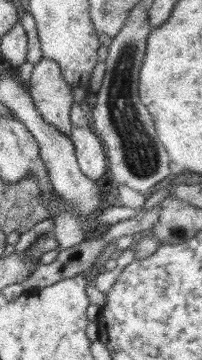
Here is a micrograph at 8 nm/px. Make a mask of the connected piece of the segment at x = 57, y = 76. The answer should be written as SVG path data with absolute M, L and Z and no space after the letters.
M42 57L34 65L27 86L36 109L40 109L44 120L56 126L64 135L70 136L70 109L74 96L62 76L60 65L52 59Z

